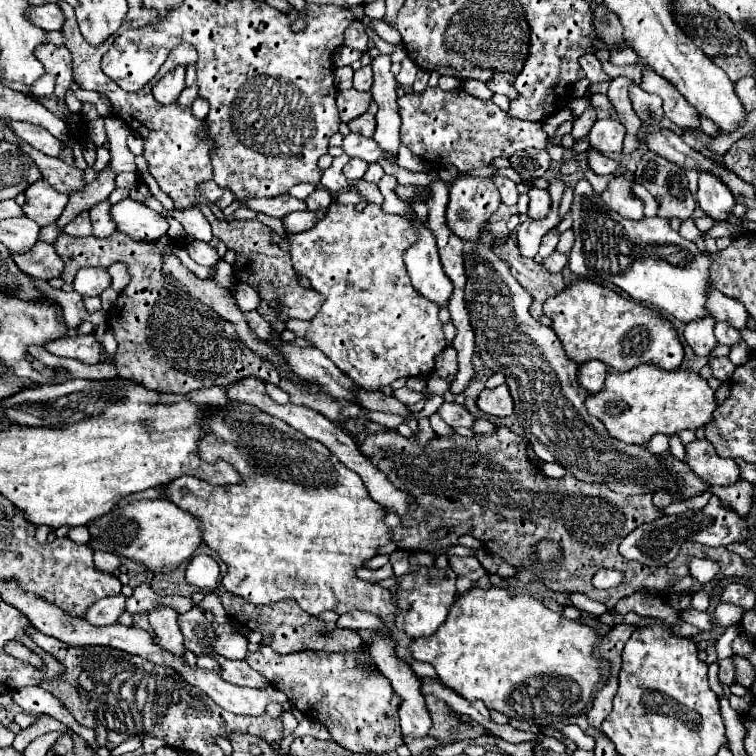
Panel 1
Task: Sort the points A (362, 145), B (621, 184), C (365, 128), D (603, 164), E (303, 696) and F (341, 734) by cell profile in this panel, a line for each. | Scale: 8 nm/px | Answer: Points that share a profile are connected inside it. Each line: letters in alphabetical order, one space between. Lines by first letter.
A
B
C
D
E F

